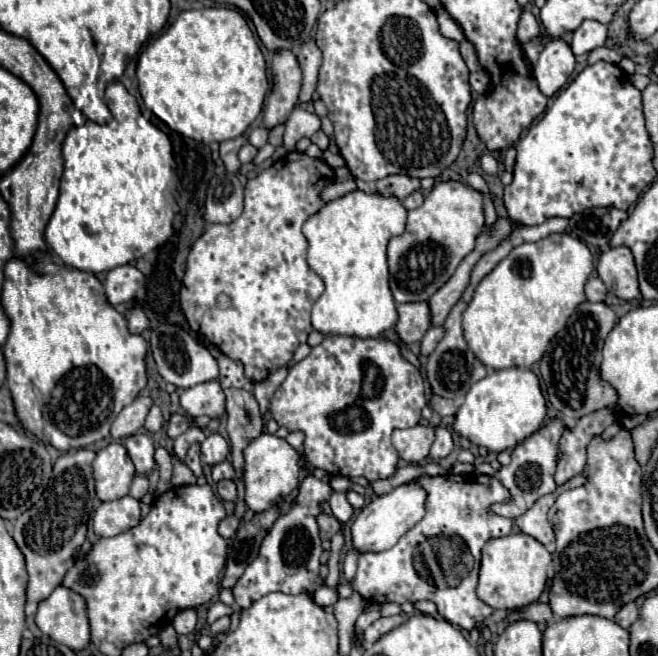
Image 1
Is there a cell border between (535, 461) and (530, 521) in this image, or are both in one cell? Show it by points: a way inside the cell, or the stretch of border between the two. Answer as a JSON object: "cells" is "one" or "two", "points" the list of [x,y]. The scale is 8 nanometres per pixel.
{"cells":"two","points":[[513,520],[528,511],[540,497],[553,493],[557,486]]}

